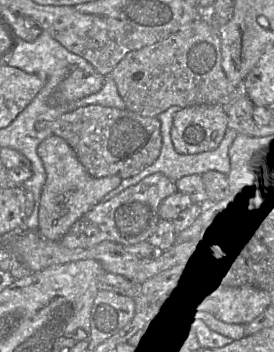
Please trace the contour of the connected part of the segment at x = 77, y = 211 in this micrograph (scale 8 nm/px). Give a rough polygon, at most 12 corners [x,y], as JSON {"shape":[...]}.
{"shape":[[58,136],[37,153],[46,172],[37,231],[60,241],[117,188],[91,176]]}

